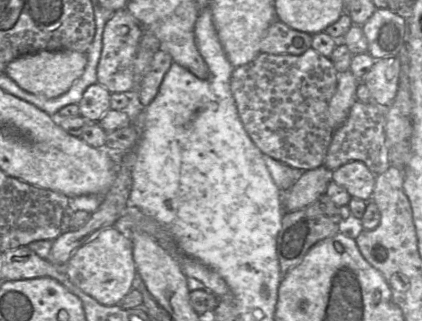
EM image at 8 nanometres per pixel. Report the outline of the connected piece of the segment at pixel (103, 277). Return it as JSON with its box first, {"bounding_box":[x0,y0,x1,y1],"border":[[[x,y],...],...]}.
{"bounding_box":[63,227,137,305],"border":[[[110,227],[78,248],[63,267],[63,271],[74,285],[100,304],[119,305],[136,283],[137,269],[132,241],[128,234]]]}

